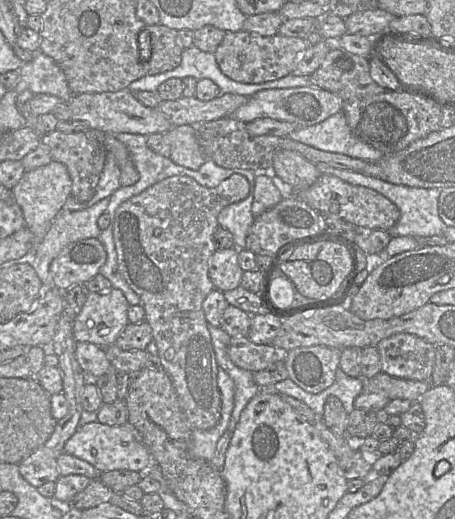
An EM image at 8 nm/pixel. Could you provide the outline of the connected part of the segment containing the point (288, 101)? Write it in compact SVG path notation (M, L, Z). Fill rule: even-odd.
M312 86L262 90L249 97L248 101L237 108L230 117L248 124L259 118L272 118L307 127L318 124L342 111L344 101L336 94Z

